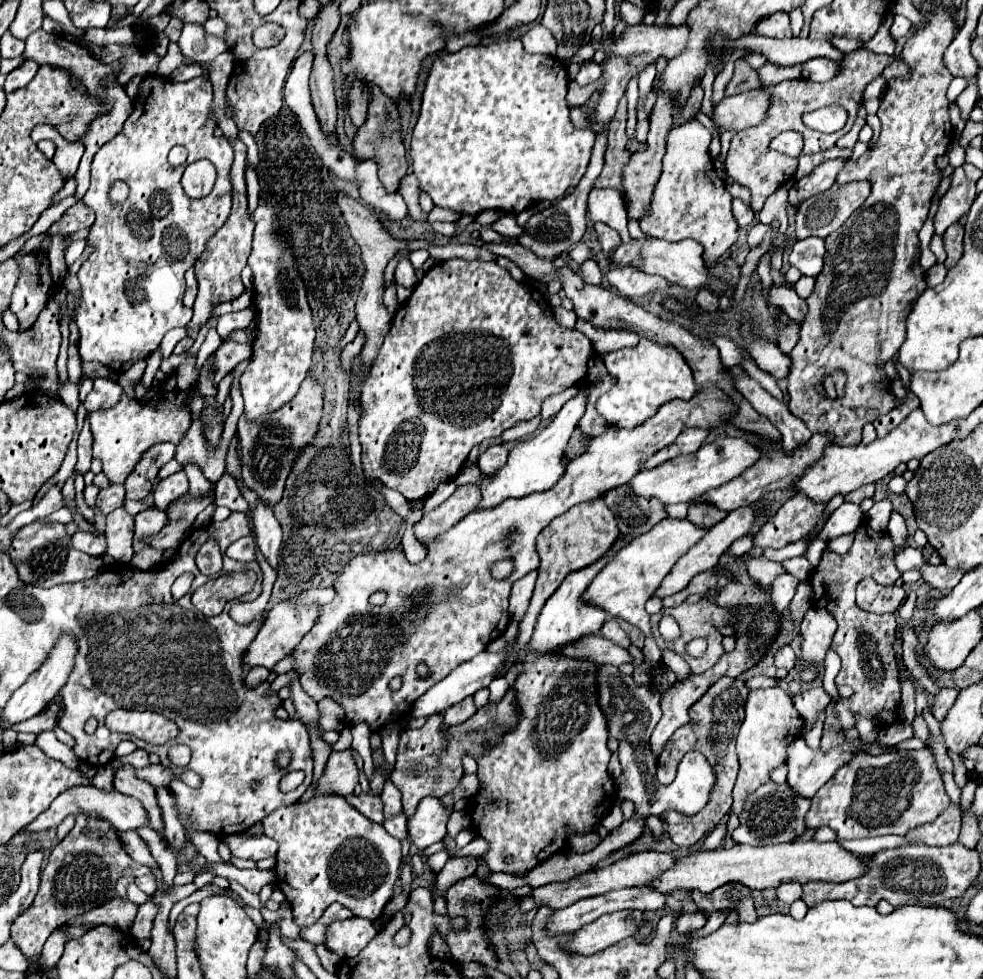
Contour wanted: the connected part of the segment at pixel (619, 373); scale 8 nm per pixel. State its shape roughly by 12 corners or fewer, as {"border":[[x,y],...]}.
{"border":[[642,337],[600,355],[616,385],[596,401],[633,429],[670,399],[692,399],[682,353]]}

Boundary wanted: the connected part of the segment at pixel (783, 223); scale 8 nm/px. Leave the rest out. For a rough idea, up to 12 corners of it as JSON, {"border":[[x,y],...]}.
{"border":[[780,187],[758,213],[760,223],[780,221],[786,231],[788,189]]}

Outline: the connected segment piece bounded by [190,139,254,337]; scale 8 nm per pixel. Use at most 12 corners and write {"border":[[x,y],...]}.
{"border":[[230,141],[232,213],[196,261],[200,291],[190,321],[198,335],[218,303],[244,293],[252,251],[246,145]]}

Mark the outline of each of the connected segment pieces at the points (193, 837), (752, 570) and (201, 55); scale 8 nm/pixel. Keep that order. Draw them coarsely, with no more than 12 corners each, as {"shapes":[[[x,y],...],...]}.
{"shapes":[[[192,831],[190,841],[210,863],[225,863],[218,835]],[[764,555],[750,557],[746,565],[752,579],[772,583],[784,567]],[[182,21],[178,47],[200,63],[228,49],[198,23]]]}

